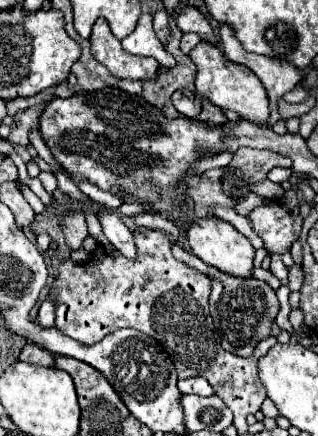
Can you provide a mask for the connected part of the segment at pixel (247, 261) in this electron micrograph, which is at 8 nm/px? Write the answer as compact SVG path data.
M203 218L203 220L197 220L187 230L187 242L191 246L191 252L195 256L199 256L205 264L209 264L209 266L213 266L213 268L217 268L217 270L221 270L225 274L237 276L237 278L251 278L253 276L255 248L229 222L223 222L219 218Z

